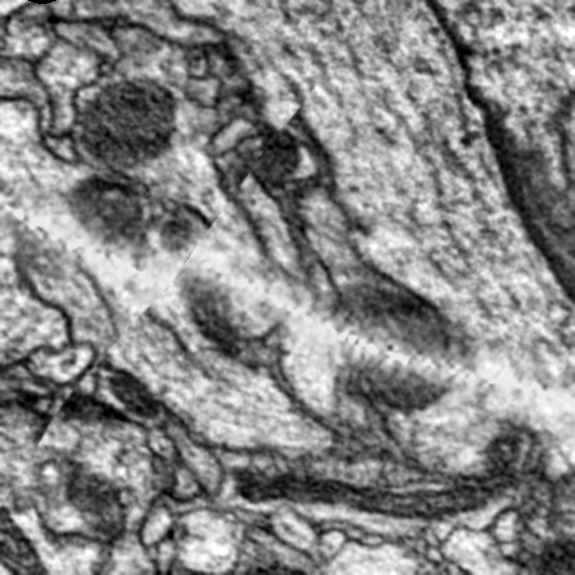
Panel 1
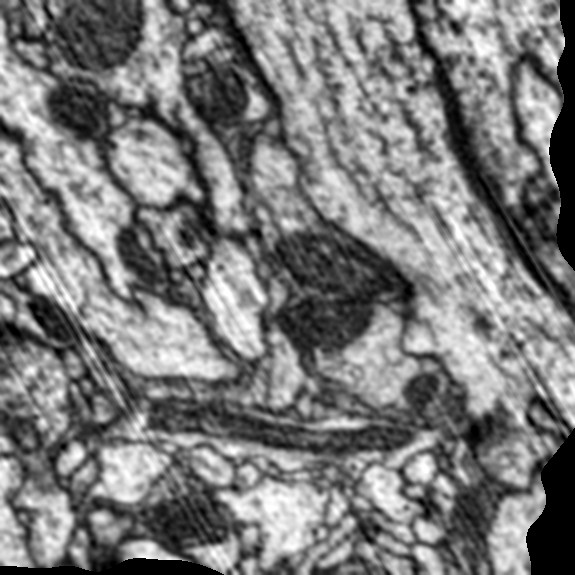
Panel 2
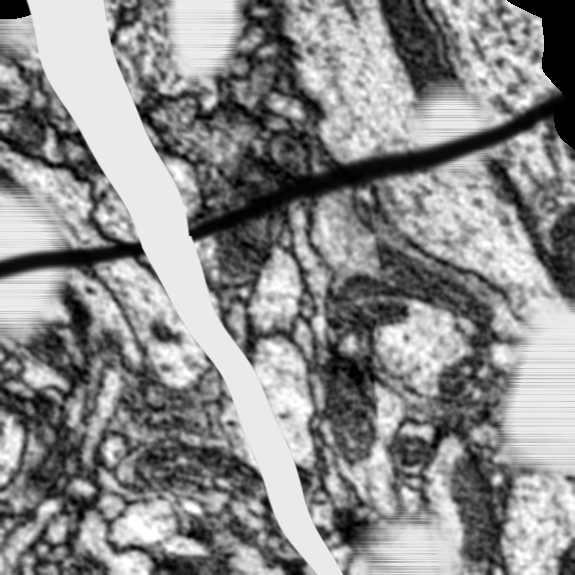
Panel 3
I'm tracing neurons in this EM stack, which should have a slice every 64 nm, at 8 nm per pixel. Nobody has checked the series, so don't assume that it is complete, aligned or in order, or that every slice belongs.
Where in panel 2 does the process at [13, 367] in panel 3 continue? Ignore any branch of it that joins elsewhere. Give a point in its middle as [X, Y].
[1, 308]

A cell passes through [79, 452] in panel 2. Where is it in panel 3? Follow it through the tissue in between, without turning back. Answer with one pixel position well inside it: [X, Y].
[57, 533]

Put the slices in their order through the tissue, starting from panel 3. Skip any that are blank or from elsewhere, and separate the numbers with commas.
3, 2, 1

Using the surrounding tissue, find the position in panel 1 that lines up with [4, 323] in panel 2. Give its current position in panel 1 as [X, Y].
[84, 398]

